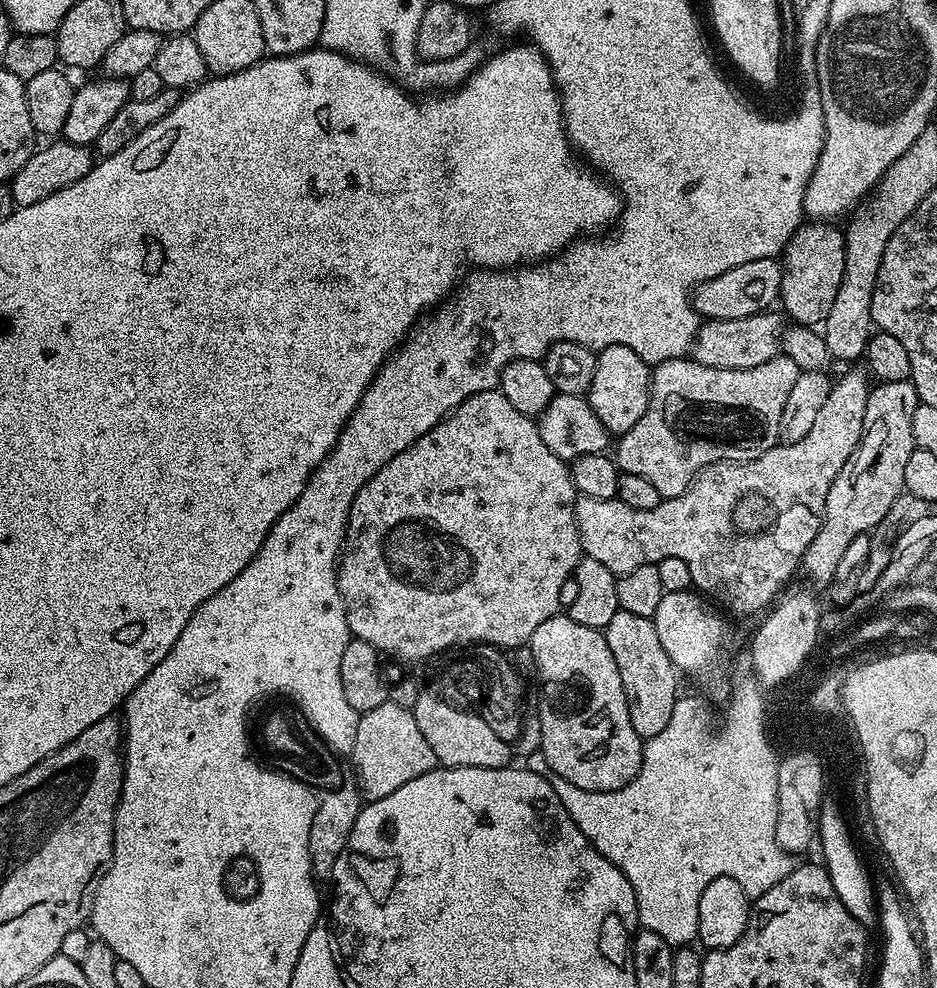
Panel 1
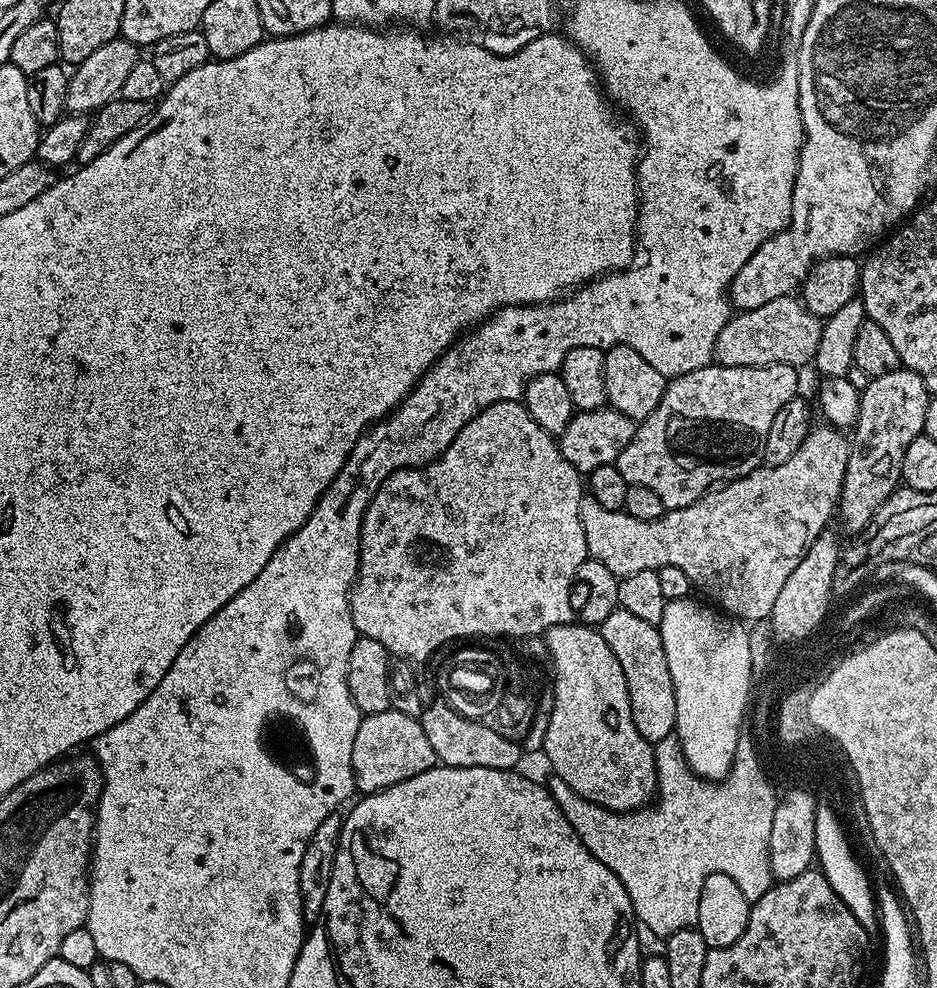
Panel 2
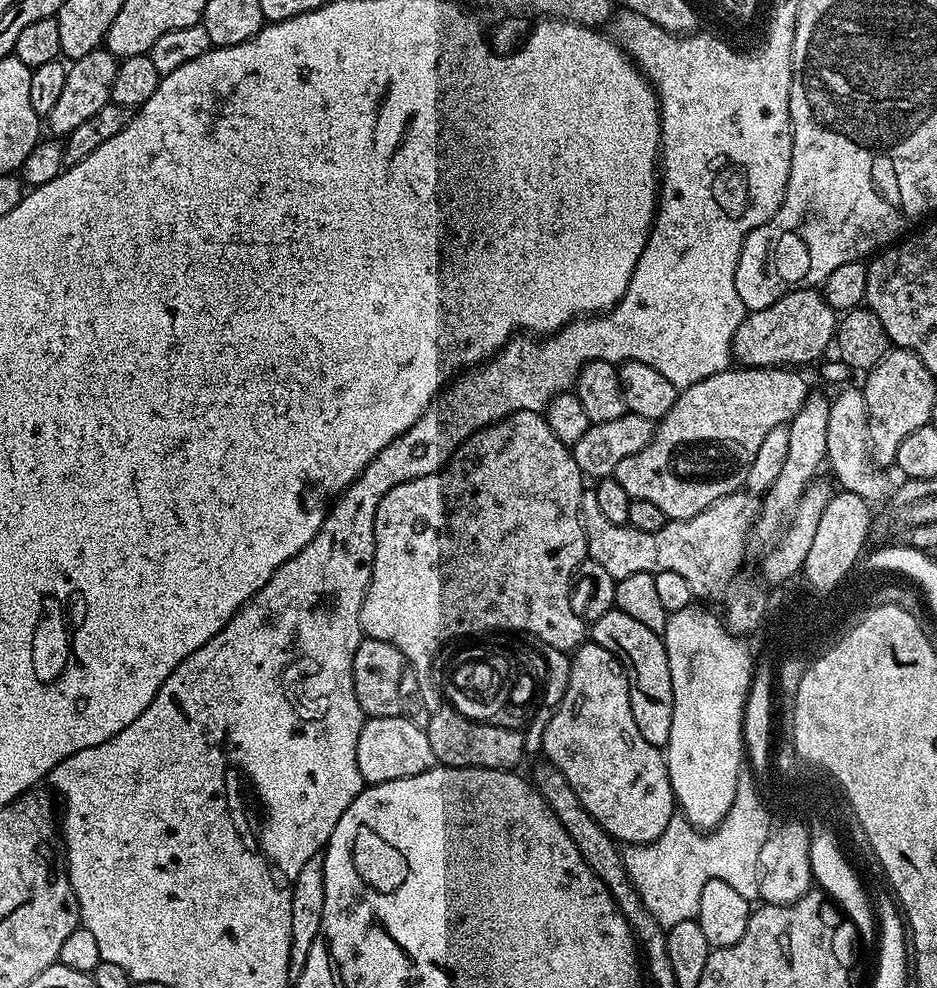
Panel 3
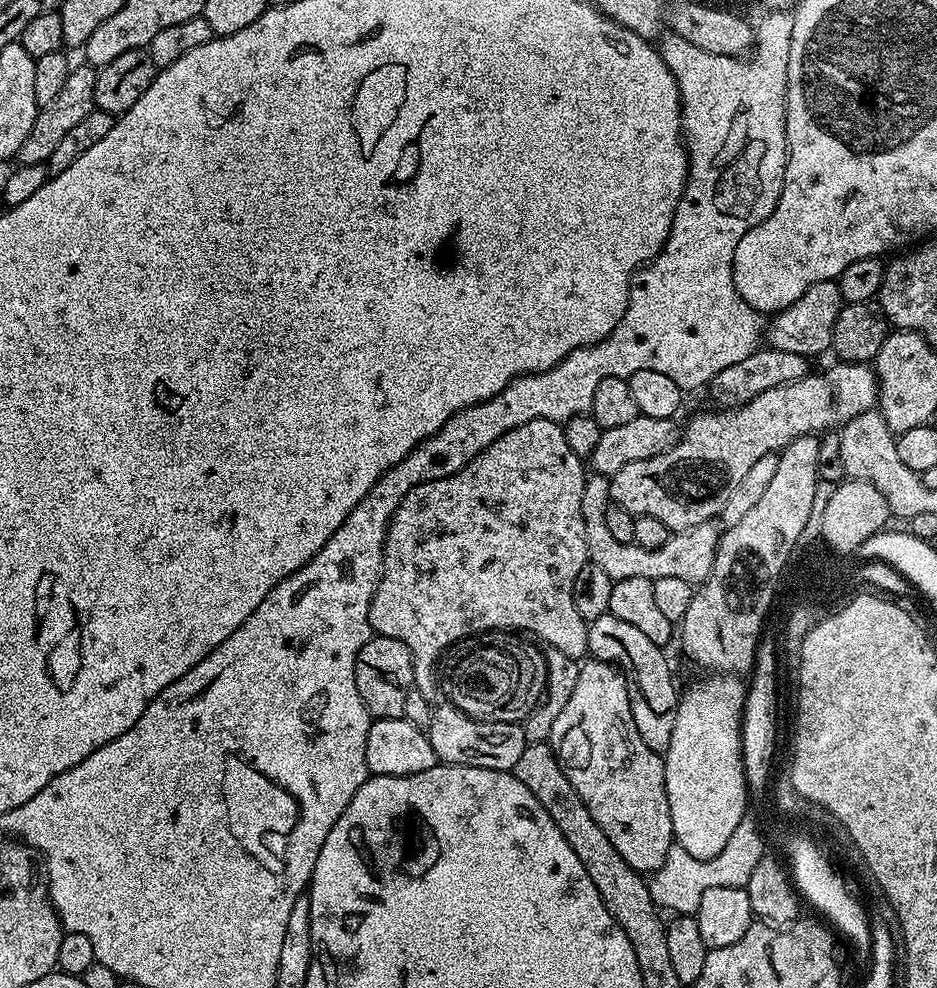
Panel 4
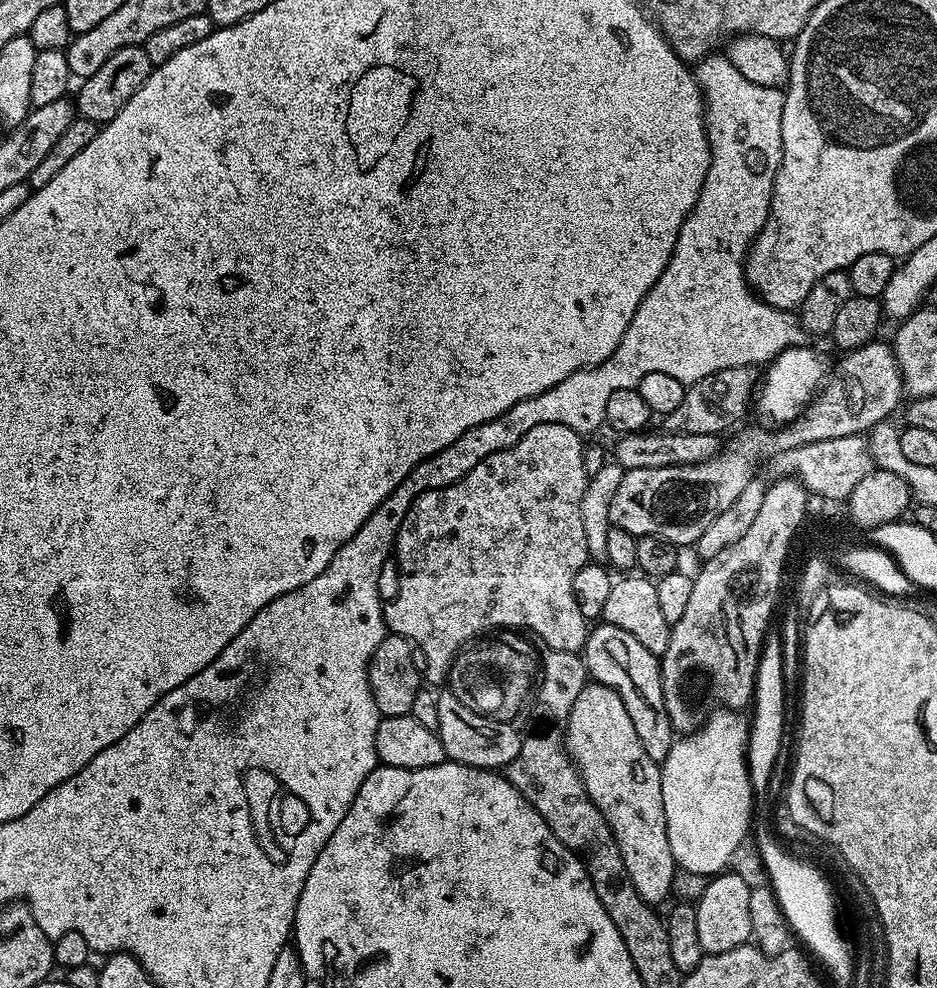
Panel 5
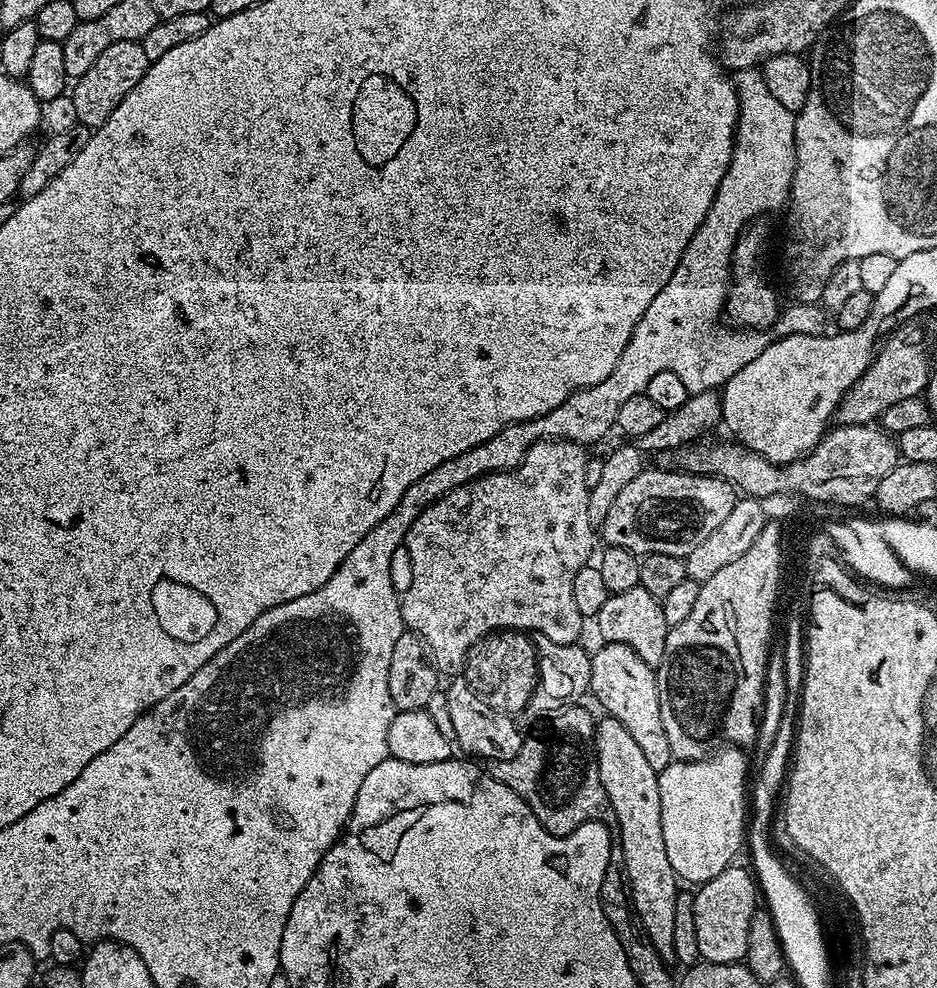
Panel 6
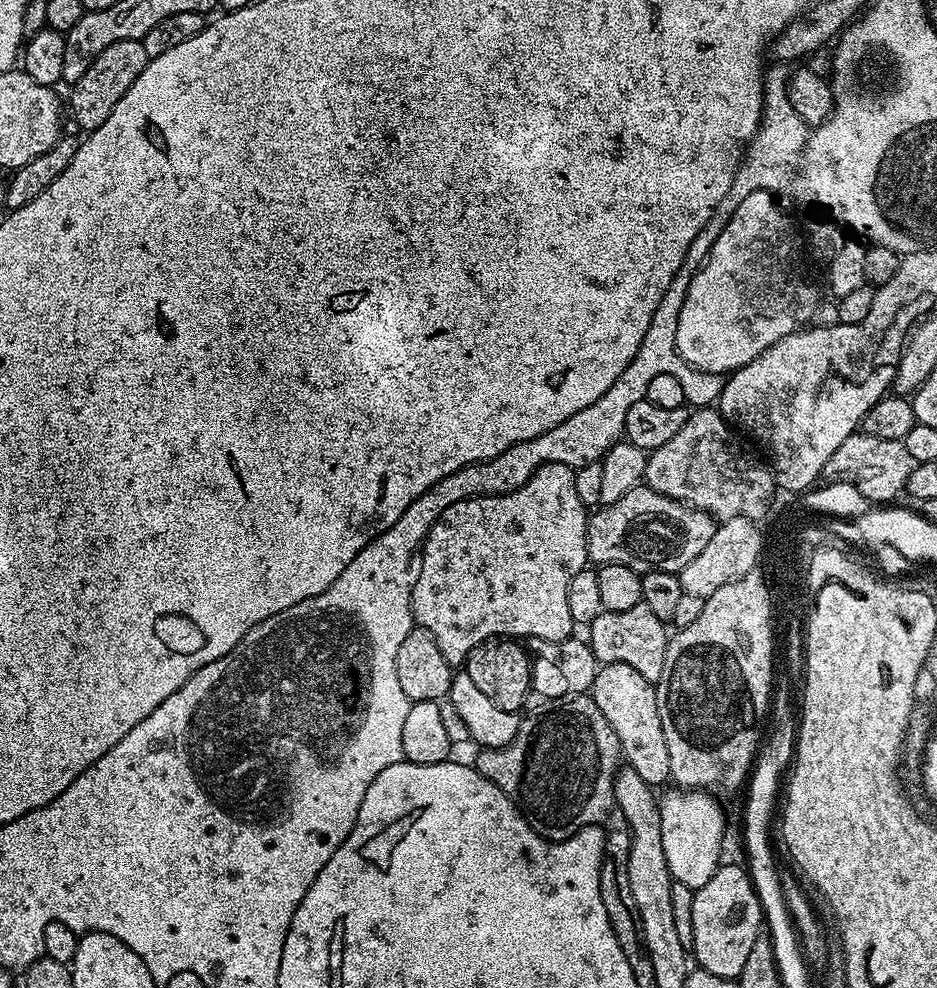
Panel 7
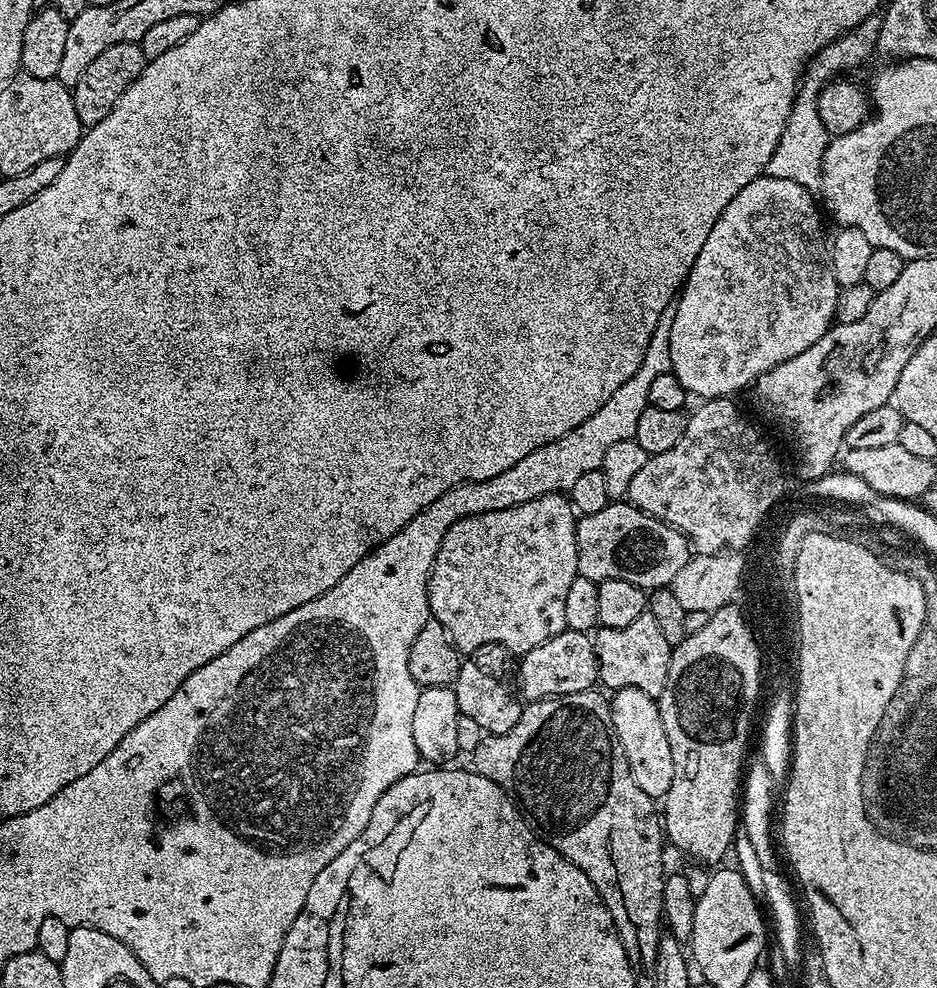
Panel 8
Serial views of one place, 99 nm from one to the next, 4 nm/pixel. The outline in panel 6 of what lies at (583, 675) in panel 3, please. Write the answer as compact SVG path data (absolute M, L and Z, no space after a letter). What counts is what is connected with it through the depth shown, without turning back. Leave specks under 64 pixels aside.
M605 715L596 725L594 747L596 749L596 761L598 762L598 774L602 778L602 786L606 790L606 798L611 815L616 816L616 824L620 827L618 832L618 852L624 855L622 867L625 876L628 877L630 889L630 903L634 909L634 915L648 940L665 962L675 961L674 954L674 906L676 905L676 893L678 891L678 879L674 867L666 856L665 839L662 834L662 803L659 802L659 778L654 766L646 762L642 750L634 738L630 738L630 730L622 726L614 717Z

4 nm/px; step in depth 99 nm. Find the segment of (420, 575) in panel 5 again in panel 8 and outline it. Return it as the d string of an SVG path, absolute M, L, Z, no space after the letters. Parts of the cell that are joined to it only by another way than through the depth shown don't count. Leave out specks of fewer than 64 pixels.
M551 492L542 494L542 498L534 498L530 502L522 502L522 506L510 506L506 510L490 510L486 514L467 516L450 530L442 538L442 546L438 546L438 554L434 558L432 573L428 575L428 611L431 619L442 622L454 642L454 646L461 654L471 654L483 644L501 644L513 654L523 654L534 650L534 646L542 646L550 638L566 629L566 593L570 591L570 582L578 574L578 546L576 545L576 521L577 513L572 507L567 495Z

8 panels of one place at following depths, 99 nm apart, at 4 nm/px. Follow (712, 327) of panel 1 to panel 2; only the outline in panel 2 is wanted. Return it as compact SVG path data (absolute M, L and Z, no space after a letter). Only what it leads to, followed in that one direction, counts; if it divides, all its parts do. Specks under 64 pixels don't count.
M795 295L774 298L766 306L754 310L740 310L722 326L716 342L715 363L722 366L766 366L788 364L799 369L800 364L815 361L818 338L822 338L824 325L821 317L806 310L803 299Z

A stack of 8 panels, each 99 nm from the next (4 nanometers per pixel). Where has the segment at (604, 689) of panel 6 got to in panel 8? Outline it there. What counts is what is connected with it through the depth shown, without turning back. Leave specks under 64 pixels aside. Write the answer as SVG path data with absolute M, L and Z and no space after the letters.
M618 688L611 693L610 707L616 737L626 754L626 762L630 766L630 774L634 774L634 783L638 785L638 790L653 798L664 797L670 790L670 782L674 782L674 758L670 755L670 738L666 738L666 726L662 726L662 714L657 697L637 688Z

